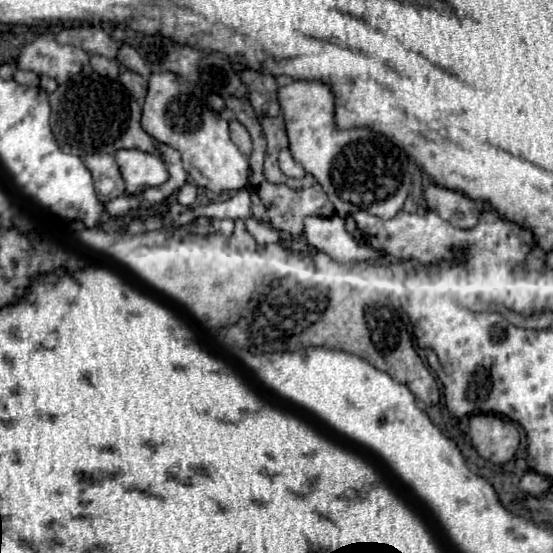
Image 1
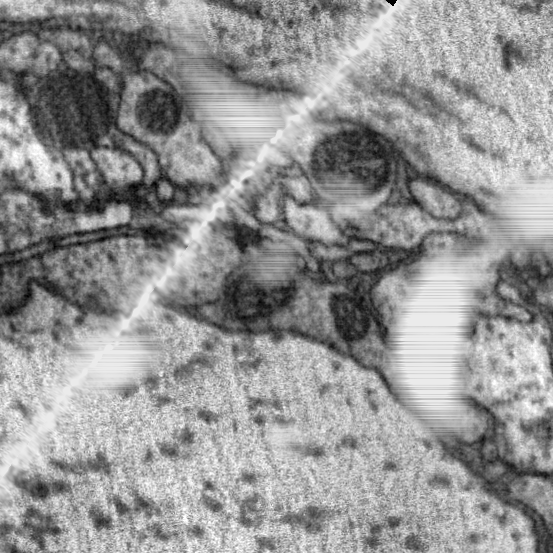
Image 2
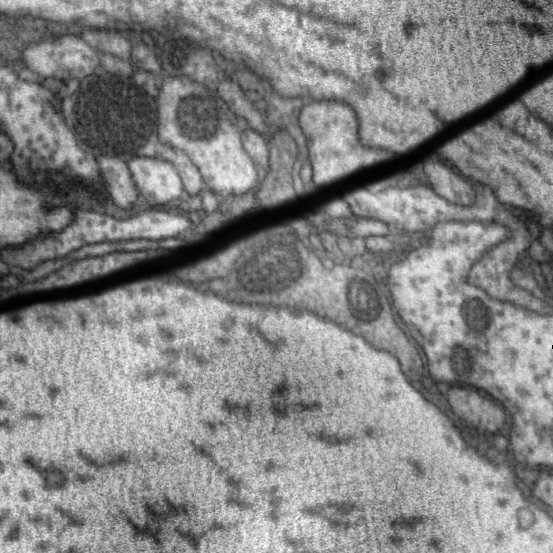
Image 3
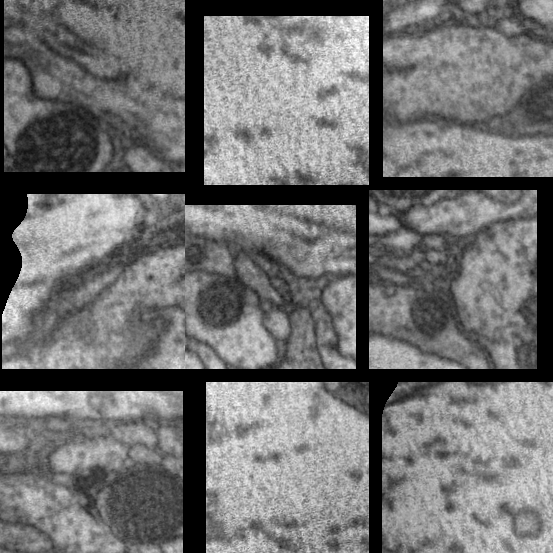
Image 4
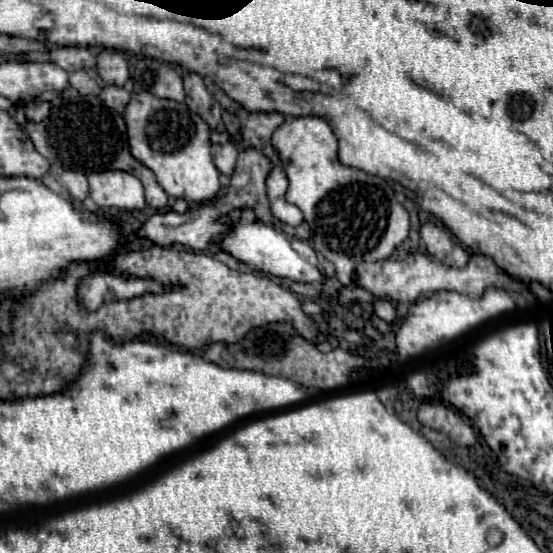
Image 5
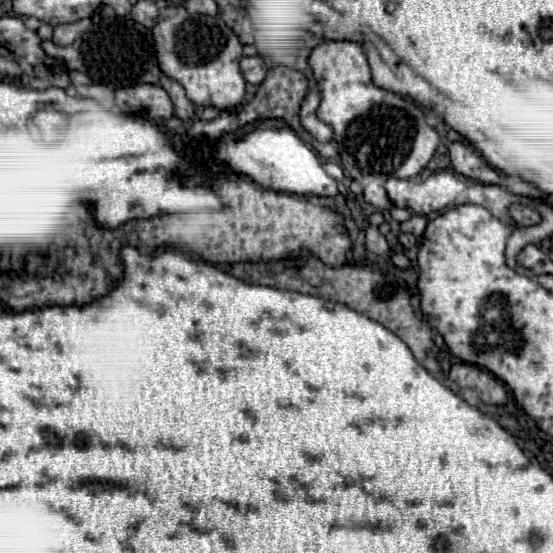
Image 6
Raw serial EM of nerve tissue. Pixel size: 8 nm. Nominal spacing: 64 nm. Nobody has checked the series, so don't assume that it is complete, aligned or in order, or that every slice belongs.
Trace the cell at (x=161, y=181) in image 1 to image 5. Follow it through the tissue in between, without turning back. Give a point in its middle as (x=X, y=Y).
(x=111, y=189)

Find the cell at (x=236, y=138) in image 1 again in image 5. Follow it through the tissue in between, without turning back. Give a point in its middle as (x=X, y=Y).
(x=225, y=157)

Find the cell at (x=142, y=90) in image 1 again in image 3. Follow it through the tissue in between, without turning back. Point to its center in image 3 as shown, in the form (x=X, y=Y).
(x=151, y=84)

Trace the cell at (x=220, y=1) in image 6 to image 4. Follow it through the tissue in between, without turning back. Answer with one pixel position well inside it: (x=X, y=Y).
(x=253, y=277)

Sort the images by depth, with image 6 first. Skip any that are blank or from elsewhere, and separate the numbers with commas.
6, 5, 4, 3, 2, 1

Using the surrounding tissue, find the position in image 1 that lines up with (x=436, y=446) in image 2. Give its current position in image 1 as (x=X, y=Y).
(x=465, y=466)

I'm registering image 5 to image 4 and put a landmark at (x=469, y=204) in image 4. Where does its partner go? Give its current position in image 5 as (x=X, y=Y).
(x=411, y=268)

